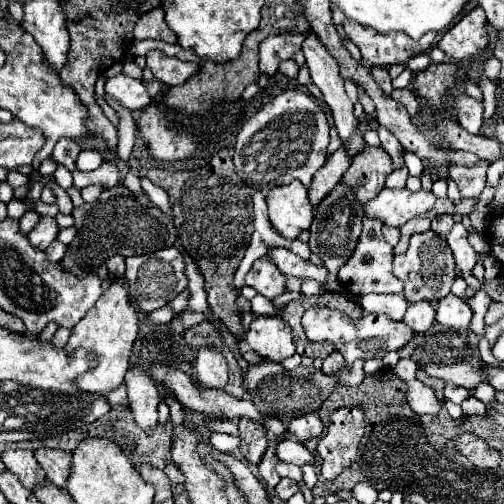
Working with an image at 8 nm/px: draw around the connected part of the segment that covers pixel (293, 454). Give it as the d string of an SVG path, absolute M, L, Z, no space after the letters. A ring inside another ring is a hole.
M286 439L286 441L278 443L276 457L280 461L288 461L288 463L296 463L296 465L304 465L304 463L312 463L314 461L312 453L304 447L304 443L292 441L292 439Z

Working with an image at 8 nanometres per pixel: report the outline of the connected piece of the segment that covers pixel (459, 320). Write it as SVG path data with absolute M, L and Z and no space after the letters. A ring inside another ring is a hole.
M446 295L444 299L438 301L436 305L436 321L448 327L470 327L472 321L472 307L468 303L464 303L460 297L456 295Z

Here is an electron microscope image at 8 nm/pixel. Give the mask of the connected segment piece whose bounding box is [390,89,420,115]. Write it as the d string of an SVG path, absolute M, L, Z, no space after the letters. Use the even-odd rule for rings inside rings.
M394 89L390 95L392 95L392 99L396 99L400 105L404 105L410 115L416 115L420 101L414 97L414 93L412 93L410 89Z

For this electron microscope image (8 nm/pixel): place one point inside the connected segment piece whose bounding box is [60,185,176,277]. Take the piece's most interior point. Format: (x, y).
(117, 223)

